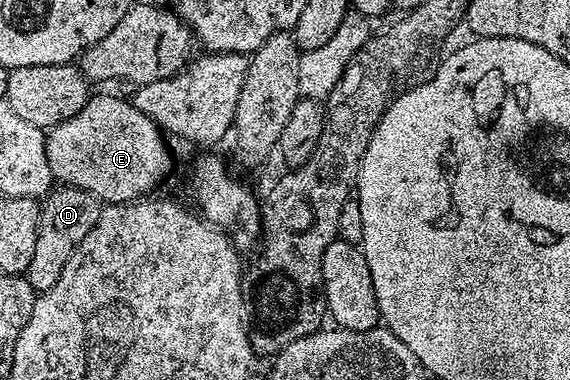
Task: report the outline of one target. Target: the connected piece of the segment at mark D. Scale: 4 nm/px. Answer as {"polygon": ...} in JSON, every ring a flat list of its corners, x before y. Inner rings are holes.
{"polygon":[[61,185,43,199,40,207,38,240,34,240,34,256,26,271,28,283,32,285,33,290,43,292,54,286,58,276,62,276,62,268,66,260,70,260,74,248,78,248,78,244,86,240,90,228,98,224,101,209,102,203,99,198,73,186]]}

